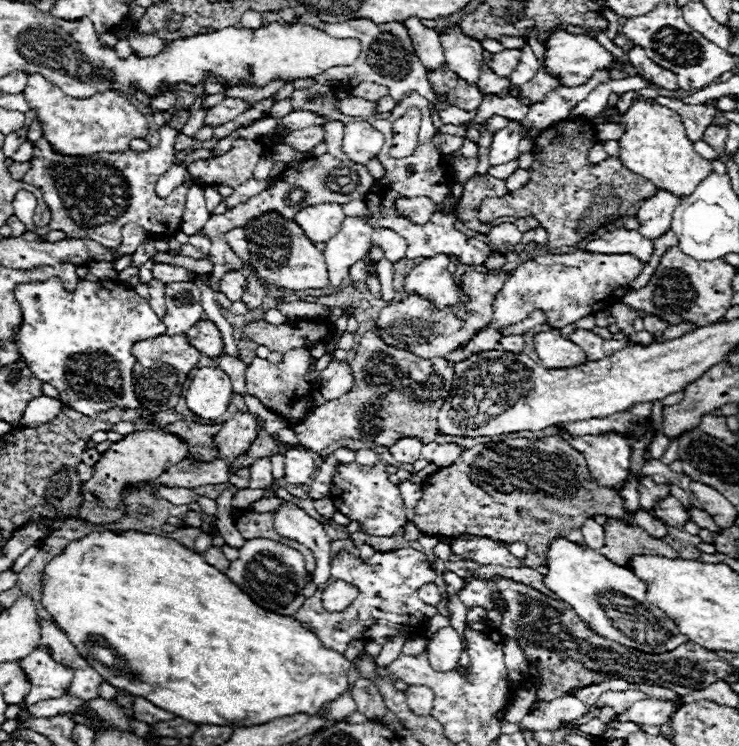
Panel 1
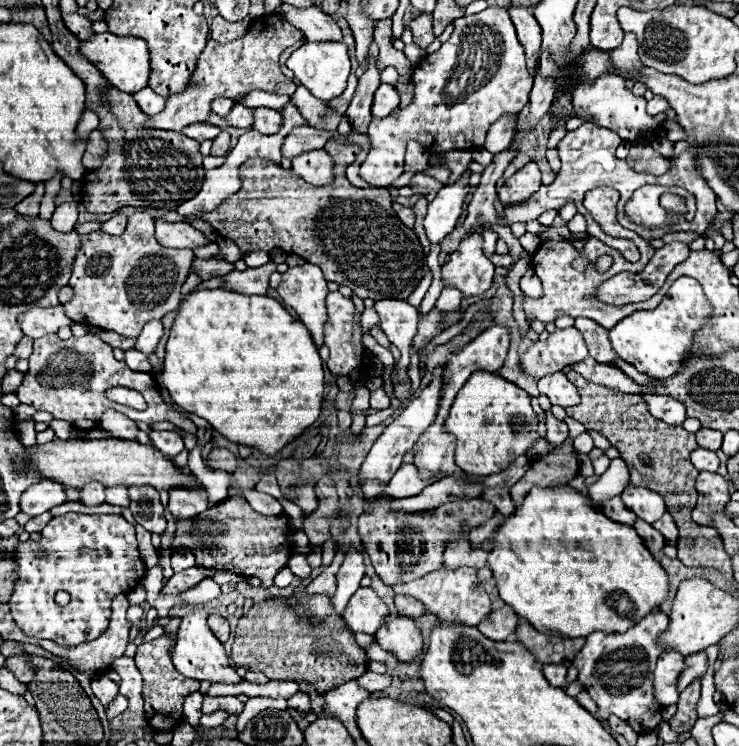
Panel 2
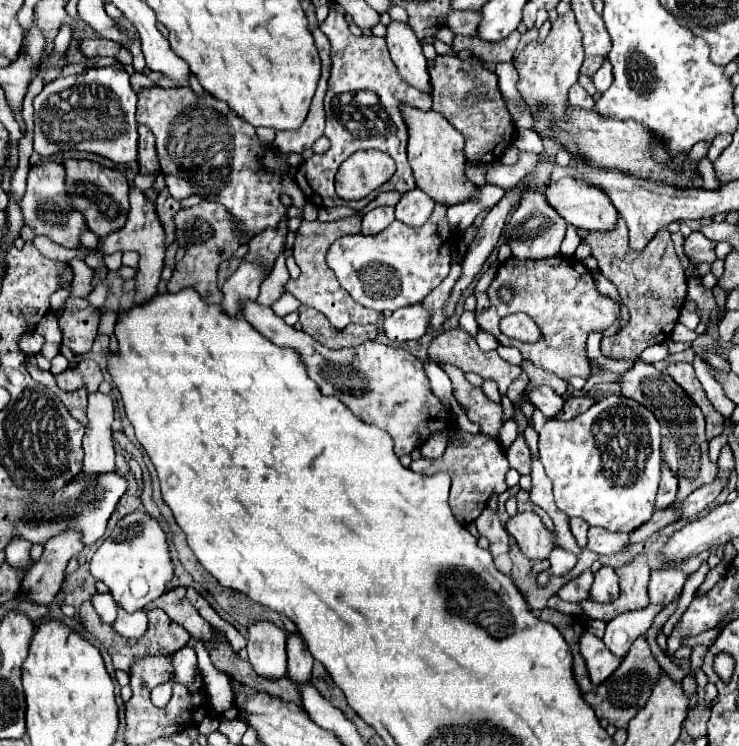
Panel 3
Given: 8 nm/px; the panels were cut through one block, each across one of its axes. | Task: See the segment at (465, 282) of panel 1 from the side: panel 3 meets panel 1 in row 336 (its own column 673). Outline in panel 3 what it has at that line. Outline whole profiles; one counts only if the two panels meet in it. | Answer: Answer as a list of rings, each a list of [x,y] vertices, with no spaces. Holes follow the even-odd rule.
[[[636,362],[632,370],[622,374],[620,386],[622,386],[622,396],[634,398],[642,406],[646,406],[658,418],[658,422],[662,424],[662,458],[668,462],[670,470],[678,476],[678,482],[680,482],[680,486],[678,486],[678,500],[684,500],[696,488],[712,482],[716,478],[718,464],[712,464],[710,458],[708,458],[708,440],[706,440],[706,434],[704,434],[704,416],[702,416],[700,408],[694,406],[694,402],[684,394],[684,390],[672,378],[668,378],[662,372],[658,372],[652,364],[644,364],[644,362]]]

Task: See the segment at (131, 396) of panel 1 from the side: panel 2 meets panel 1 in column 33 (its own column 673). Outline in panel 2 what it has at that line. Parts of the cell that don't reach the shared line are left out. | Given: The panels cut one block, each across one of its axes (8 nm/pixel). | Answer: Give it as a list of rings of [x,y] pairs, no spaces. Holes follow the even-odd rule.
[[[682,276],[670,286],[666,298],[656,310],[640,310],[622,318],[614,328],[610,328],[608,338],[620,358],[630,362],[638,372],[662,380],[676,374],[680,362],[688,358],[686,350],[690,348],[692,336],[704,326],[706,318],[710,318],[710,302],[706,302],[700,284],[690,276]]]

